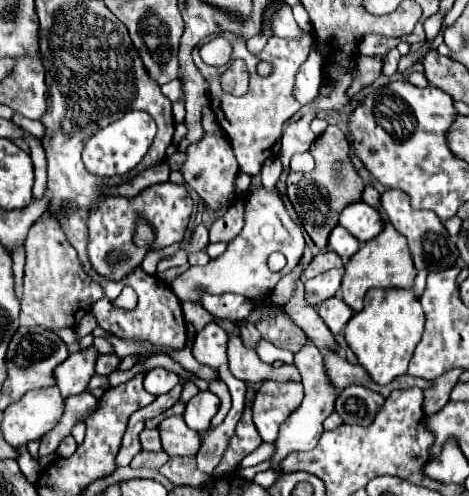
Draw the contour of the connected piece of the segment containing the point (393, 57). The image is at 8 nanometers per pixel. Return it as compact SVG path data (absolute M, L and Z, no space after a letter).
M392 49L392 51L384 57L384 69L382 69L382 73L384 73L386 77L392 77L392 75L396 73L398 61L400 61L400 53L398 53L398 49Z

